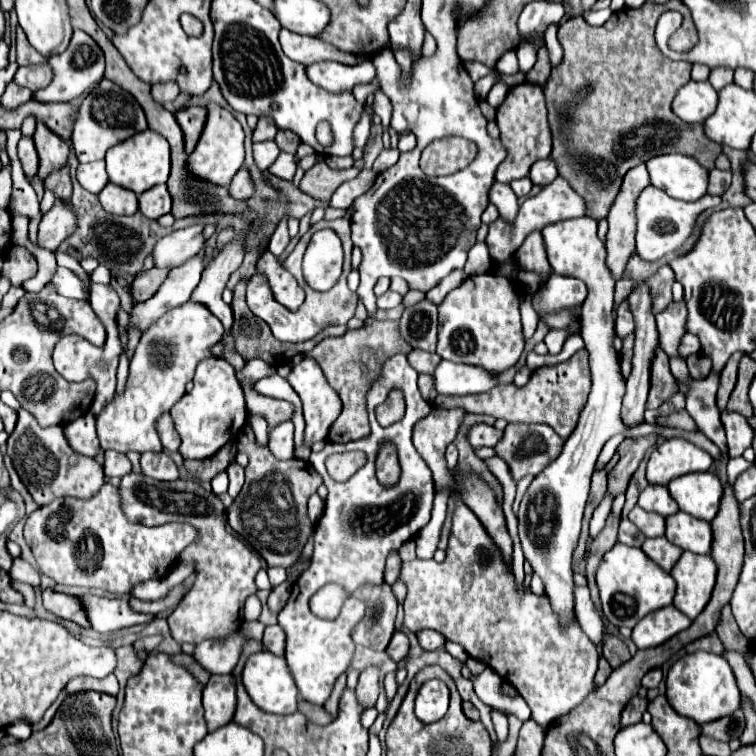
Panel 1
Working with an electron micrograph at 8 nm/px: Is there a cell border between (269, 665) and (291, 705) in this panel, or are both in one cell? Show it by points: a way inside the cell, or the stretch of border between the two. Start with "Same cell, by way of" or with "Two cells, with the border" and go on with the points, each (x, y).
Same cell, by way of (263, 676)

